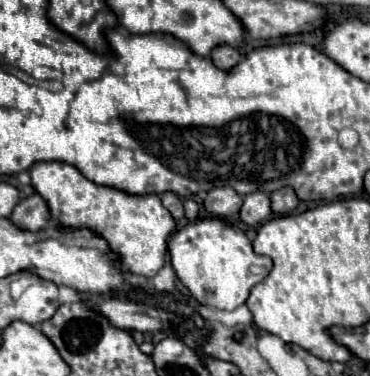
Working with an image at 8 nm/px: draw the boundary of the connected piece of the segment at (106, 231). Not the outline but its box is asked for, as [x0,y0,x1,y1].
[29,162,175,279]

